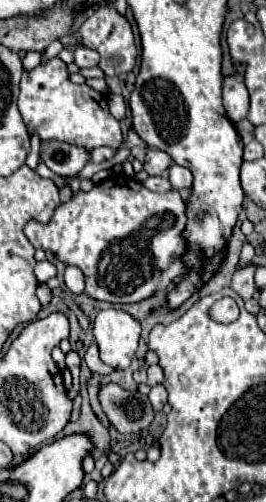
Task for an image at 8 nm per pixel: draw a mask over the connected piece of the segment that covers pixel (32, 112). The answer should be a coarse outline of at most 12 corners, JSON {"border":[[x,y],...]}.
{"border":[[57,56],[23,72],[19,110],[41,142],[119,148],[105,96]]}

